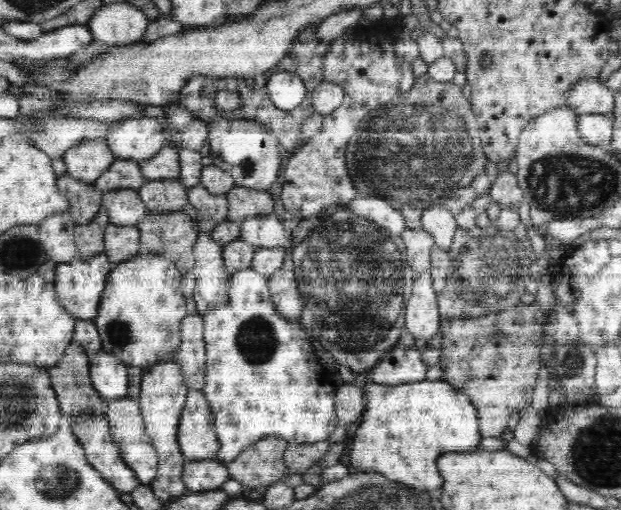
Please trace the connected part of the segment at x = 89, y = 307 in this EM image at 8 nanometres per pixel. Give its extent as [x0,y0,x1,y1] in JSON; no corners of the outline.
[53,253,114,320]

